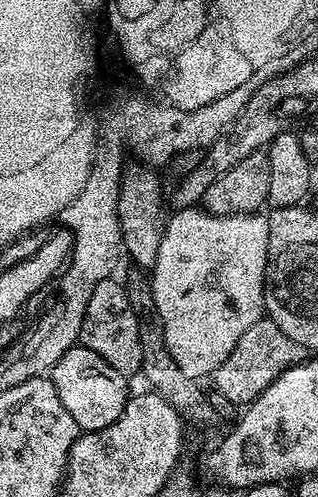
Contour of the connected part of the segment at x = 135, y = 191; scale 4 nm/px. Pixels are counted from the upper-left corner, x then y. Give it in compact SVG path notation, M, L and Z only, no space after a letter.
M134 164L126 166L123 180L119 183L117 215L119 216L119 230L123 236L124 254L128 258L131 256L143 268L143 271L147 271L157 259L157 251L161 248L161 235L167 226L168 214L163 213L165 186L158 172L142 164Z

